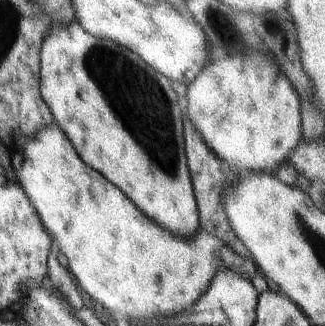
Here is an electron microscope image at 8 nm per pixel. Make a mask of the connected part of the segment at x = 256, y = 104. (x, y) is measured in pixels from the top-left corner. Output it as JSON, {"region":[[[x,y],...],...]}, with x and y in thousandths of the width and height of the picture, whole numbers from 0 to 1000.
{"region":[[[751,160],[732,172],[683,172],[628,202],[609,236],[578,261],[578,291],[566,301],[560,350],[572,350],[622,417],[634,448],[708,503],[723,531],[742,528],[825,528],[846,534],[865,500],[917,454],[929,423],[926,298],[898,270],[892,245],[855,221],[855,202],[837,190],[837,166],[825,160]]]}

